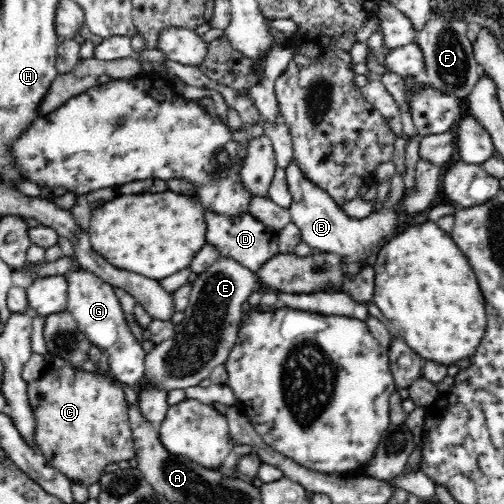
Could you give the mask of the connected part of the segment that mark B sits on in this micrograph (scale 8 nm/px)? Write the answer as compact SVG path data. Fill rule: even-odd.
M293 160L284 171L286 171L288 189L292 193L292 205L289 208L291 220L299 228L301 240L312 250L333 253L352 261L358 260L358 262L362 262L363 267L369 266L366 264L366 259L372 254L373 248L376 248L378 243L397 227L397 215L393 212L393 207L405 193L405 171L400 174L395 173L390 178L390 190L384 209L380 209L380 212L370 214L364 219L347 216L341 206L336 204L336 201L325 190L316 187L304 176Z

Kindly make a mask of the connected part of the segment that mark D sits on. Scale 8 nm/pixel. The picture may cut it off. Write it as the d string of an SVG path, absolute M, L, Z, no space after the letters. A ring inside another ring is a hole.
M204 208L203 210L207 223L206 241L218 249L220 258L233 258L251 272L256 273L270 258L279 254L279 232L275 228L265 226L248 213L238 218L222 216Z

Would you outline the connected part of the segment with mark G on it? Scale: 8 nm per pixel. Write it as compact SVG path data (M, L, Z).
M86 269L70 272L67 279L67 310L73 314L80 331L84 332L91 345L98 347L108 358L114 376L126 386L139 388L143 382L144 358L147 355L128 328L114 288Z

